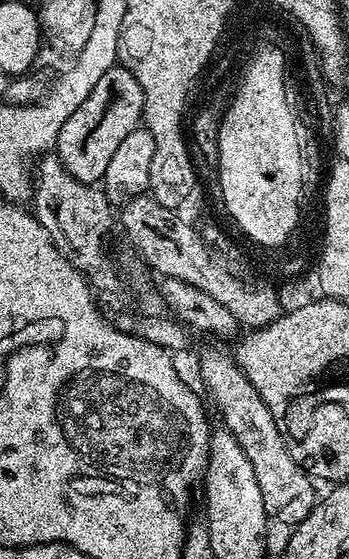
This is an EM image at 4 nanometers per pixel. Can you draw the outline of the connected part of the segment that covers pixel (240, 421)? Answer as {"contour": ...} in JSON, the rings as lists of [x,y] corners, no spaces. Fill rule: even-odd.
{"contour":[[[205,349],[199,355],[199,375],[202,383],[209,388],[214,403],[217,404],[225,419],[224,428],[235,435],[239,447],[243,447],[243,453],[251,462],[251,467],[255,471],[255,479],[259,482],[259,491],[263,495],[263,507],[266,514],[272,520],[274,517],[275,520],[282,521],[286,527],[298,525],[303,519],[307,519],[307,515],[313,510],[315,504],[314,482],[309,474],[299,467],[299,463],[295,463],[295,459],[291,459],[291,451],[287,451],[287,443],[283,443],[283,435],[279,435],[279,427],[275,427],[275,419],[271,415],[267,403],[263,403],[259,391],[255,391],[255,387],[251,387],[245,373],[237,366],[236,360],[232,356],[227,357],[223,353],[216,353],[213,349]]]}

